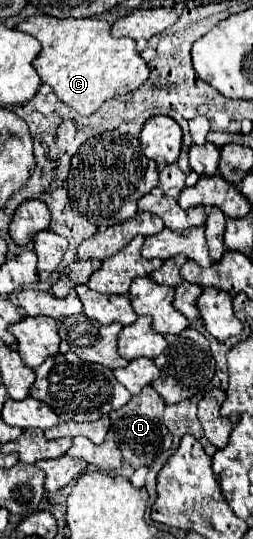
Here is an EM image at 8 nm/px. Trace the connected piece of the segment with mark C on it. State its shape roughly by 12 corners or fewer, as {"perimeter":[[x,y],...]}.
{"perimeter":[[33,16],[33,66],[89,116],[137,90],[149,66],[97,18]]}

